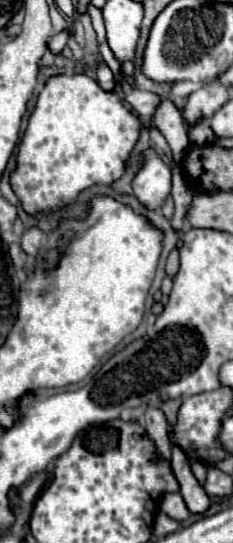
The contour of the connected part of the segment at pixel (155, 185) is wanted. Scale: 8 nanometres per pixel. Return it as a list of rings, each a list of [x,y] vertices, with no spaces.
[[[154,148],[144,154],[144,166],[138,170],[132,188],[146,210],[158,210],[170,196],[170,168]]]

